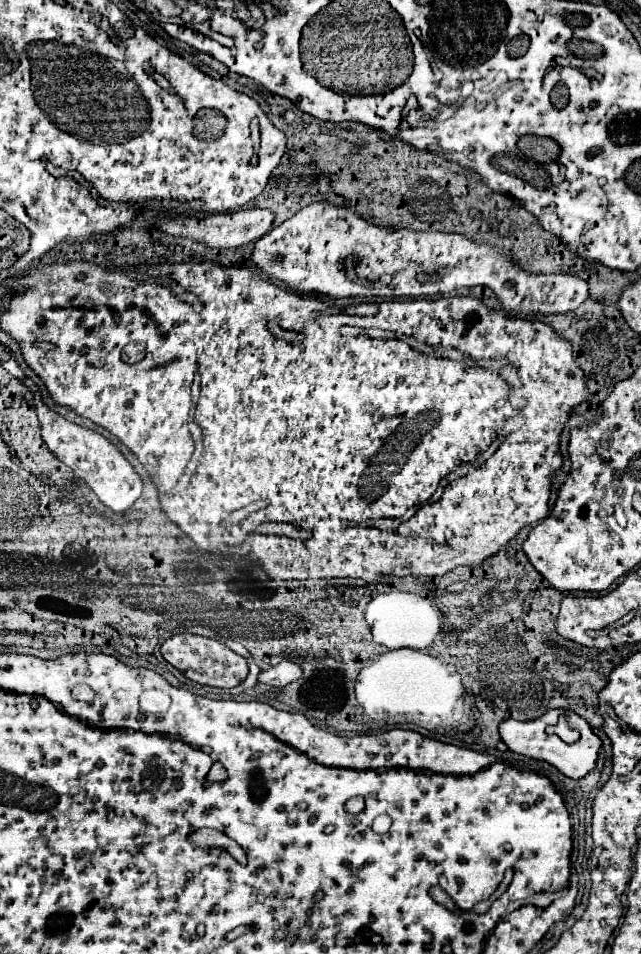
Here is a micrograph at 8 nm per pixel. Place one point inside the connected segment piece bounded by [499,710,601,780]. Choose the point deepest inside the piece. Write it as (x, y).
(576, 760)

